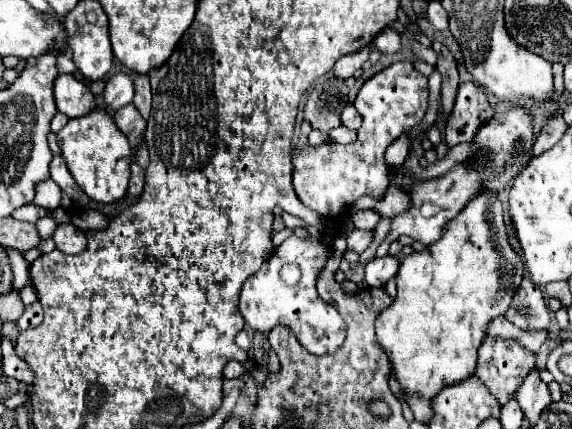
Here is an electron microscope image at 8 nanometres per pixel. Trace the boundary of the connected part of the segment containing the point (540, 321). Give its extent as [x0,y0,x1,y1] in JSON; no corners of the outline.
[505,277,549,331]

